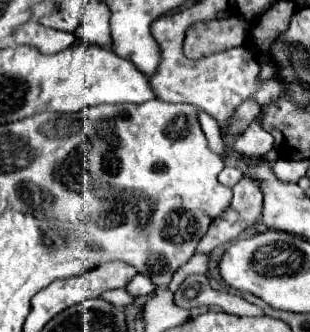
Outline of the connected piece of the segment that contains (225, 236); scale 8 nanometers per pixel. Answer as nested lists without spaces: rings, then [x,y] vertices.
[[[243,176],[237,186],[233,186],[231,208],[211,224],[209,232],[199,242],[197,252],[207,254],[217,246],[235,240],[247,226],[260,220],[262,208],[263,192],[259,184],[253,178]]]

